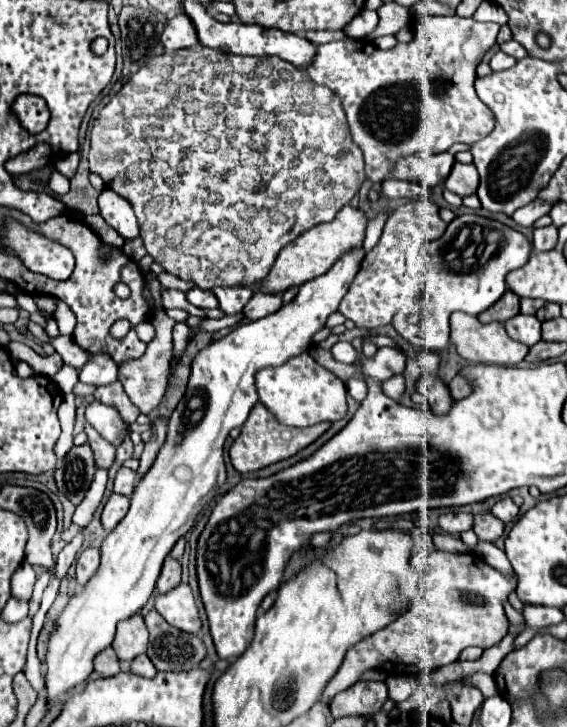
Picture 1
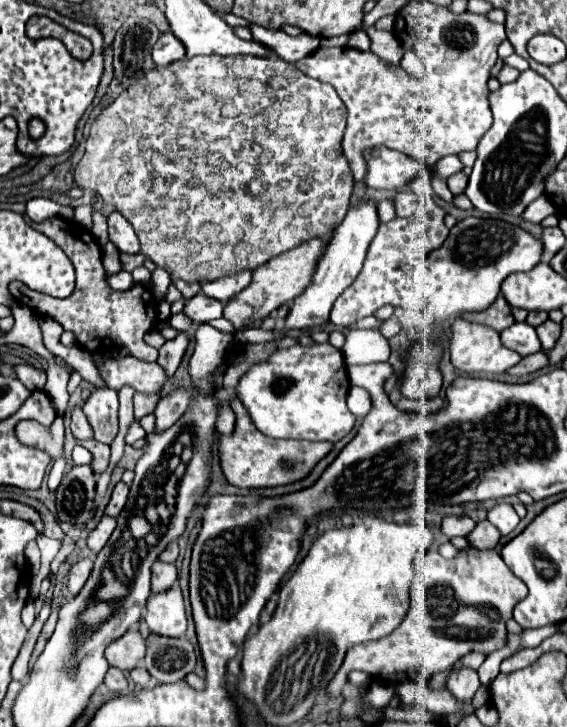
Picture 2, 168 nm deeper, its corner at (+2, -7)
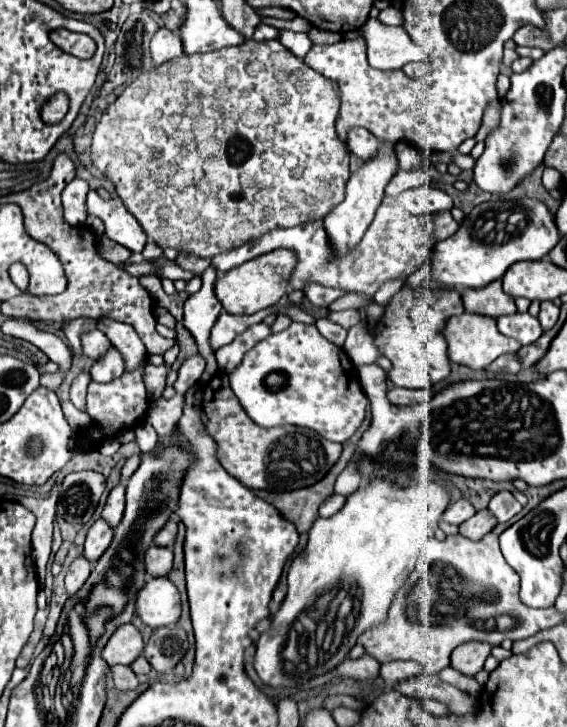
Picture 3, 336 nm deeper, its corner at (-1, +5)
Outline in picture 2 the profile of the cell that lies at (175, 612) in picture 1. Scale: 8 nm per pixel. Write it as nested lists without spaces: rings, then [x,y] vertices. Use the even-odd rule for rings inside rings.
[[[178,584],[166,592],[152,594],[146,602],[146,624],[152,634],[182,638],[186,632],[186,608]]]

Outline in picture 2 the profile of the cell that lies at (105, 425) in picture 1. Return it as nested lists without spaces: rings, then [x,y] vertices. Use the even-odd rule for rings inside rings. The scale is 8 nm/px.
[[[108,386],[96,388],[84,404],[84,414],[94,430],[94,440],[110,446],[118,434],[118,392]]]

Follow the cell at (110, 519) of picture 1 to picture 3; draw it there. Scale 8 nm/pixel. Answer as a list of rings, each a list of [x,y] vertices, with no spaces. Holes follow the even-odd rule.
[[[99,518],[99,520],[89,528],[89,532],[87,532],[83,556],[87,556],[87,560],[91,560],[91,562],[99,560],[99,556],[107,550],[109,542],[111,542],[111,536],[113,536],[111,526],[107,524],[107,520]]]

